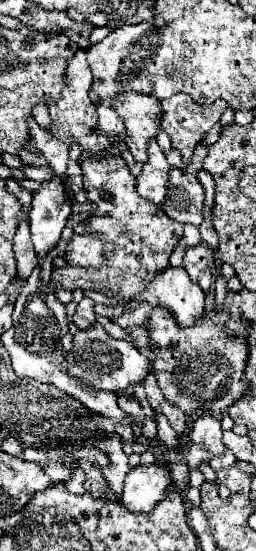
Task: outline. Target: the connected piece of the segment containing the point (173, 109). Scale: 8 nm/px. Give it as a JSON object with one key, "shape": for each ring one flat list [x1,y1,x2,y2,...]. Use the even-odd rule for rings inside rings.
{"shape":[[185,94,163,100,162,128,170,136,172,146,181,152,183,164,191,160,193,148,205,138,209,128,219,122,225,110,225,100,217,100,211,106,197,104]]}

